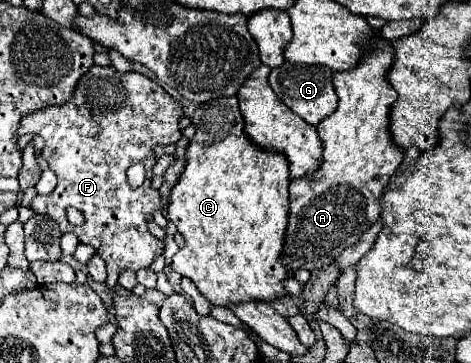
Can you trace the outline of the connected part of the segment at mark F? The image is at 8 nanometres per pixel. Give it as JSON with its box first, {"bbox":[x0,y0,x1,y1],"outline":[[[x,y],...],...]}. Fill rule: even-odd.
{"bbox":[17,64,183,286],"outline":[[[93,64],[85,76],[77,82],[77,88],[67,104],[61,106],[49,106],[41,108],[37,112],[31,112],[29,116],[23,116],[17,136],[23,134],[39,134],[45,140],[45,146],[41,150],[41,156],[49,162],[49,168],[57,174],[59,184],[55,190],[47,196],[35,196],[31,202],[31,208],[35,212],[47,212],[61,228],[61,232],[73,232],[81,244],[89,244],[97,250],[97,254],[107,264],[107,286],[117,286],[117,276],[125,270],[137,272],[139,268],[149,268],[153,260],[163,254],[165,242],[155,238],[149,232],[149,220],[153,218],[155,210],[161,210],[161,200],[157,190],[151,188],[153,178],[153,146],[155,144],[175,144],[181,138],[179,132],[179,120],[183,116],[183,106],[173,96],[169,96],[157,82],[151,78],[139,74],[139,72],[119,72],[113,66],[97,66]],[[131,164],[143,164],[147,170],[145,182],[139,188],[131,188],[127,182],[127,168]],[[75,206],[85,214],[85,224],[75,228],[67,220],[67,208]]]}

